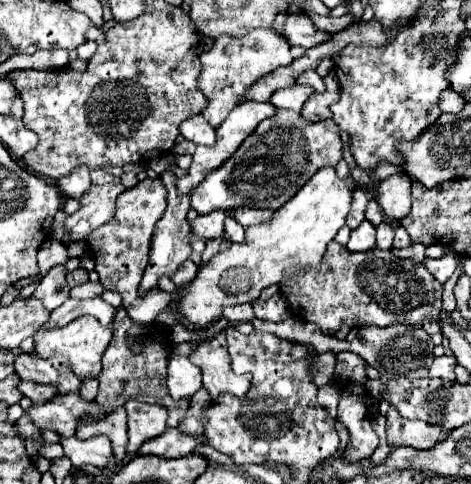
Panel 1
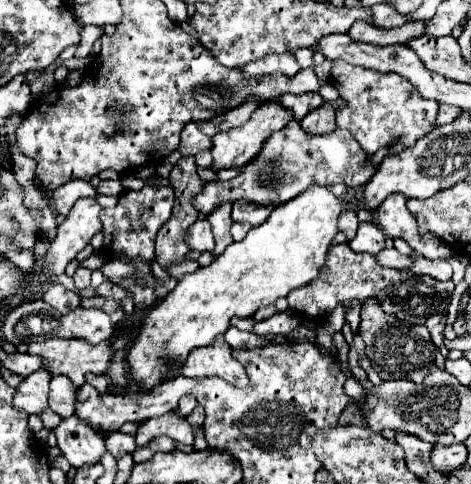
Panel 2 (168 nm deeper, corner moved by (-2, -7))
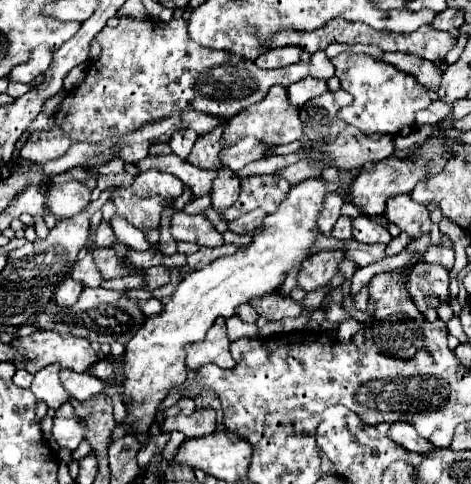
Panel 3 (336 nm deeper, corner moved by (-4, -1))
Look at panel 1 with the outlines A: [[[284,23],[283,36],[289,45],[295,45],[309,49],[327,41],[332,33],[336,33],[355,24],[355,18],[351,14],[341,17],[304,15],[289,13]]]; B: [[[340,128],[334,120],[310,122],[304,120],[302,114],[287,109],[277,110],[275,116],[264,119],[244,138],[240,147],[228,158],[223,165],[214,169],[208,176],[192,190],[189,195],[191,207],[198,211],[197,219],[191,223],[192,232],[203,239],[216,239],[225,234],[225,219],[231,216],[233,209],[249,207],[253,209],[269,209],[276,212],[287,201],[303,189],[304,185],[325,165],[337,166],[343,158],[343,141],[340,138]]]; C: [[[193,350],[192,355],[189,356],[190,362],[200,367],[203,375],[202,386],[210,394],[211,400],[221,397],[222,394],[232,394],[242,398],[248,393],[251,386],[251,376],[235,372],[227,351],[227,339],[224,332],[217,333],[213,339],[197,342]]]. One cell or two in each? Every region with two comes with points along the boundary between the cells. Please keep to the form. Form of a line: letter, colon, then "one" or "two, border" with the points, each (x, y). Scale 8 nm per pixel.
A: two, border (309, 16), (318, 28), (331, 33)
B: two, border (198, 214), (206, 214), (217, 209), (223, 209), (230, 214)
C: one

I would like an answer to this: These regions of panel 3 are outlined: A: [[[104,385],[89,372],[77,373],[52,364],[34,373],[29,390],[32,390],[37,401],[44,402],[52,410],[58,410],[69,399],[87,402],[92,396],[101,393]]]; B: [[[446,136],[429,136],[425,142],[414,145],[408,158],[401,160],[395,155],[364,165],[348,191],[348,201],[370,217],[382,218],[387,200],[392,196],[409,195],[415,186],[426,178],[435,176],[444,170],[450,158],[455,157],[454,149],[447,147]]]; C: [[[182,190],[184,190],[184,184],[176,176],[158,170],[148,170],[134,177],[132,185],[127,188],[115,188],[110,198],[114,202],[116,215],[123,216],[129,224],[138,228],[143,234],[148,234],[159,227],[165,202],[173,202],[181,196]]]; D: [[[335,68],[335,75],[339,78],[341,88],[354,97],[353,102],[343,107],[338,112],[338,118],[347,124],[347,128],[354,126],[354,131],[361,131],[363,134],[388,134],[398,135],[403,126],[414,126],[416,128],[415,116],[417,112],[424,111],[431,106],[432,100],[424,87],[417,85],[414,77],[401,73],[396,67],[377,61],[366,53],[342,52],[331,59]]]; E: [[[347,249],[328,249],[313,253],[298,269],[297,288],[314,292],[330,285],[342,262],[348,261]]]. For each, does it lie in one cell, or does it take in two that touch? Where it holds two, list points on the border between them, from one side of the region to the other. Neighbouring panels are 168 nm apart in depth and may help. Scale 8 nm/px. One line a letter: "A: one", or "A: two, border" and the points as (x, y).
A: two, border (61, 369), (58, 372), (59, 381), (69, 398)
B: one
C: one
D: one
E: one

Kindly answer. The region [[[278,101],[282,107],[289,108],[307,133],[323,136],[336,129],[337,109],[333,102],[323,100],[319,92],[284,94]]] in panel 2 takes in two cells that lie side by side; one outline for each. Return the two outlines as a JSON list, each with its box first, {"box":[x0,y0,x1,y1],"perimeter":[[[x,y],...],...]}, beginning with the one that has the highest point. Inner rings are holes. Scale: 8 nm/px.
[{"box":[278,92,325,122],"perimeter":[[[305,92],[304,94],[284,94],[278,100],[282,107],[289,108],[294,119],[297,122],[303,120],[307,113],[315,110],[325,101],[320,96],[319,92]]]},{"box":[299,101,336,136],"perimeter":[[[324,101],[321,106],[303,117],[303,120],[299,122],[300,126],[307,133],[323,136],[336,129],[336,111],[333,102]]]}]

